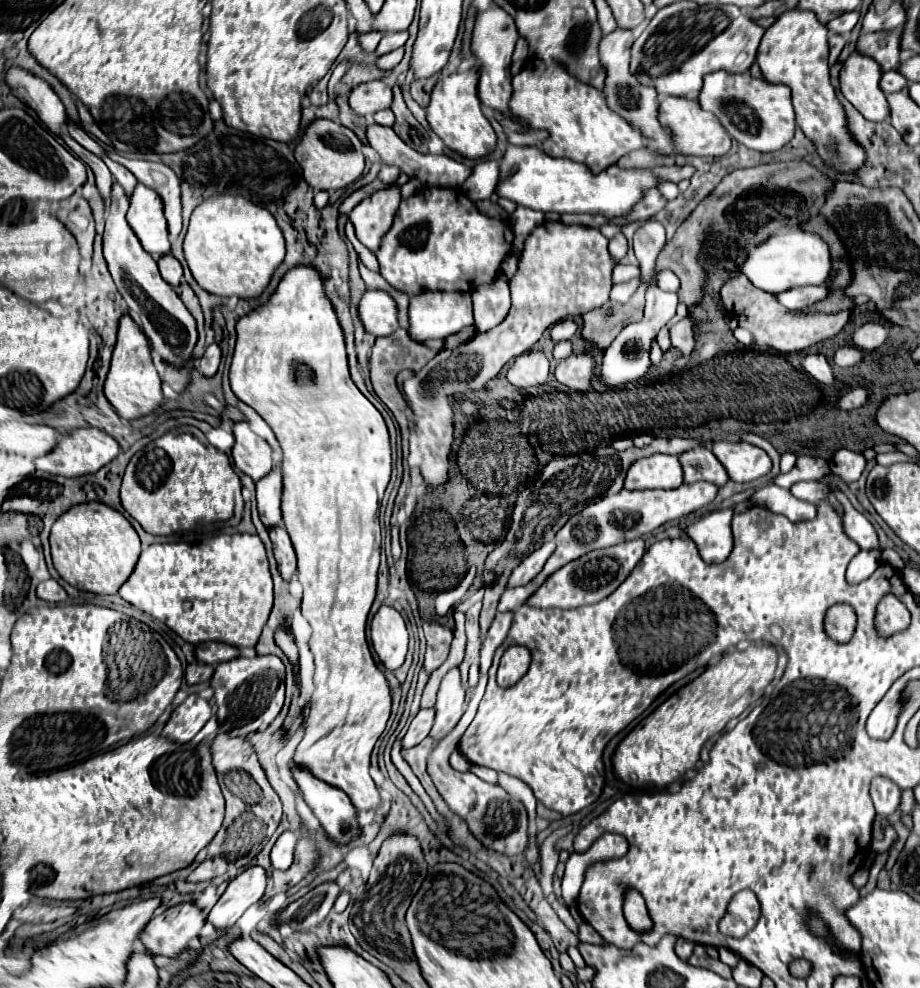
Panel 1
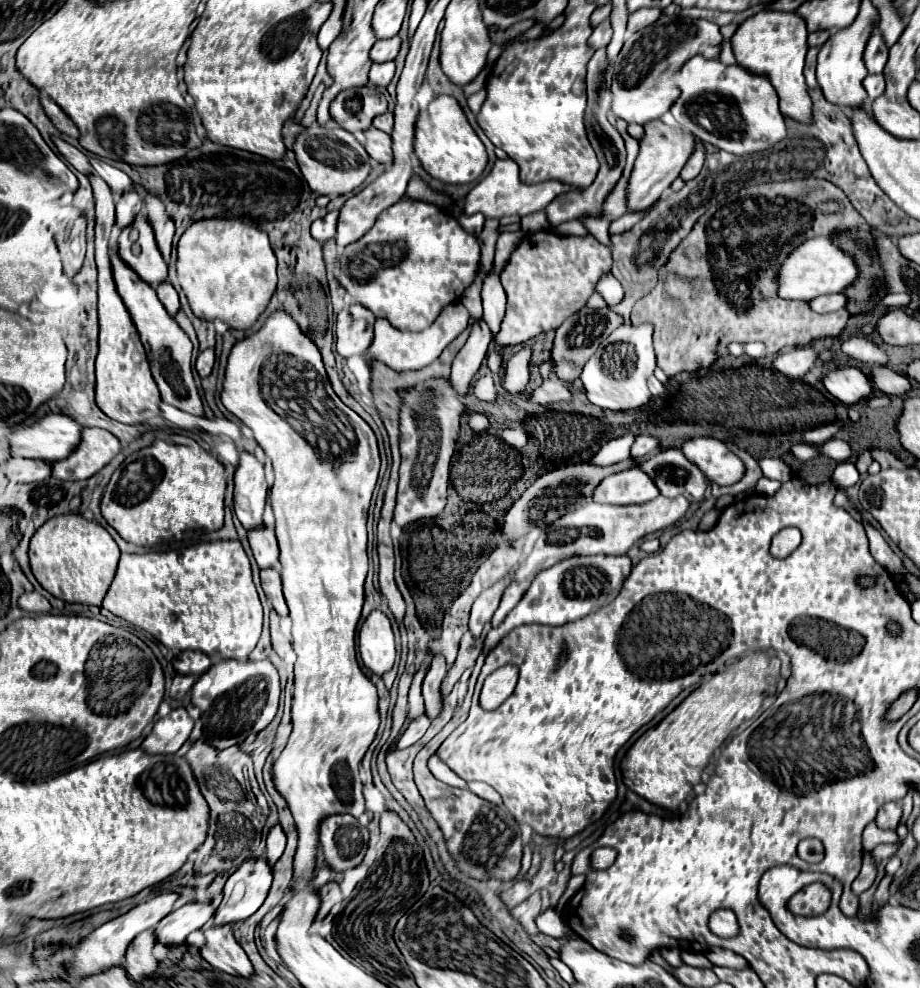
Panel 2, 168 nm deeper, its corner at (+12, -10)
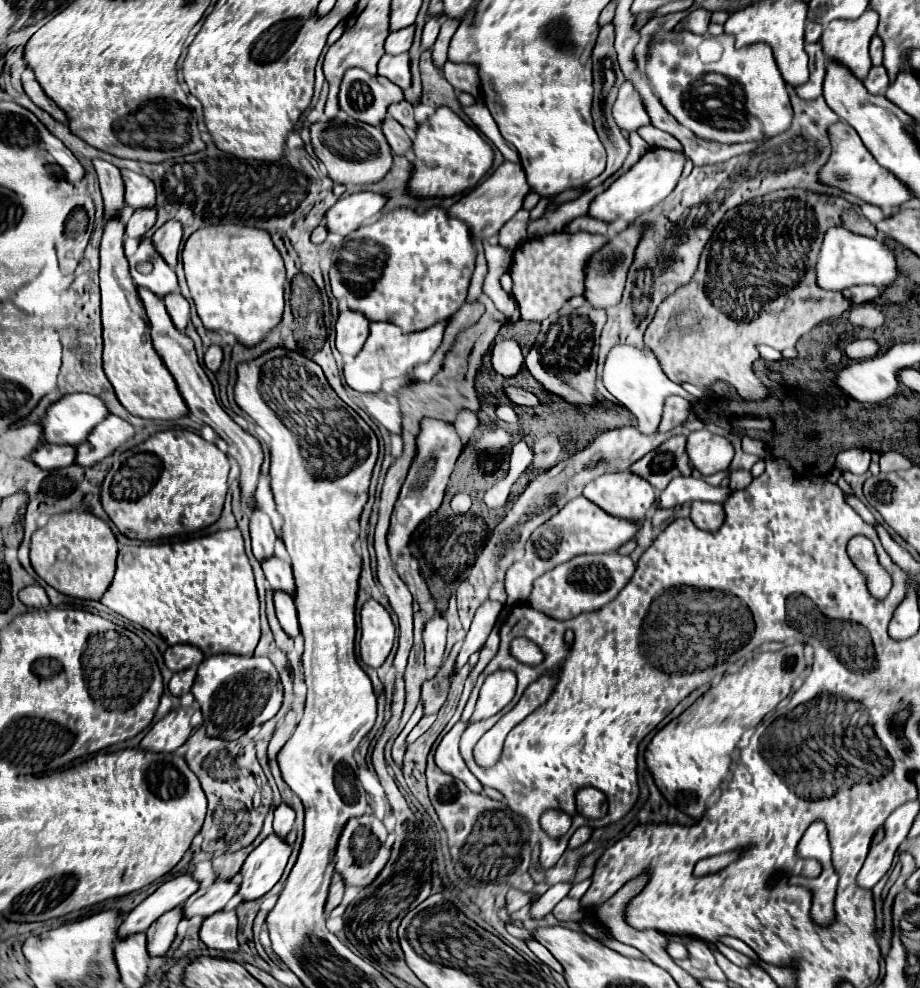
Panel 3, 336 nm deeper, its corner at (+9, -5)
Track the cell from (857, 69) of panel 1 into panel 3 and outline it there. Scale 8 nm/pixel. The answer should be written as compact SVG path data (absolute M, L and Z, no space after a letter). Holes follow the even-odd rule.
M866 10L856 20L832 20L820 38L828 60L842 60L854 76L866 78L870 70L868 44L878 26L878 14Z

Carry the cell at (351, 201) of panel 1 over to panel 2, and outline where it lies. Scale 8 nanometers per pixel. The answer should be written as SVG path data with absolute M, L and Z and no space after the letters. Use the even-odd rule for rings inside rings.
M329 211L325 217L317 219L313 225L311 225L311 235L317 239L317 241L327 241L335 235L335 227L337 227L337 217L339 217L339 211Z

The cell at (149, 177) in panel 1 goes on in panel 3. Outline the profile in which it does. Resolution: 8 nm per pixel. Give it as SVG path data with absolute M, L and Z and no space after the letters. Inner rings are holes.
M168 220L162 228L158 228L152 236L152 244L156 252L164 258L170 268L176 268L178 262L178 248L182 240L182 224L176 220Z

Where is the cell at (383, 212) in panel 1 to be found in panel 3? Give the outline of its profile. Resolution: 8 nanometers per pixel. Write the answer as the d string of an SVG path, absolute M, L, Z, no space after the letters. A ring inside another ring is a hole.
M358 192L346 198L340 198L326 212L326 228L328 232L336 232L340 236L348 236L358 230L358 226L376 218L384 206L386 198L374 192Z

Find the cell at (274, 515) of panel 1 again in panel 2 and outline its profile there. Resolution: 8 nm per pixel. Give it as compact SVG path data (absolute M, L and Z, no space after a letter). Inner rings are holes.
M261 525L261 529L251 529L249 531L249 545L253 551L253 557L261 569L265 567L279 567L279 549L277 549L277 539L275 531L269 525Z

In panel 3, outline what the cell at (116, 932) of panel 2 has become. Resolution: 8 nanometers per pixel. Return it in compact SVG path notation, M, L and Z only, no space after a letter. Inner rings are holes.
M180 874L168 882L164 882L154 894L150 894L142 904L138 904L120 924L120 938L126 938L134 932L144 932L150 928L154 920L158 920L164 912L184 904L196 890L200 882L196 882L190 874Z

